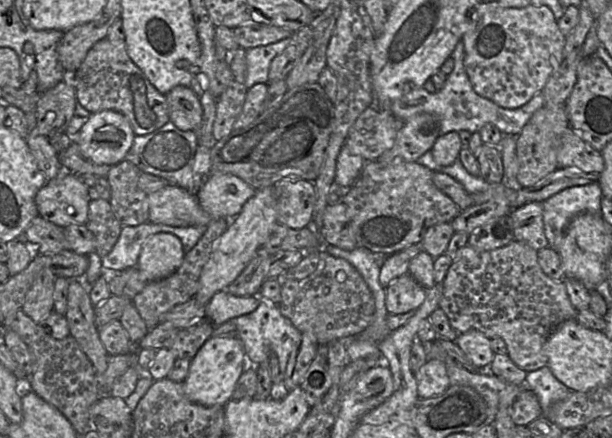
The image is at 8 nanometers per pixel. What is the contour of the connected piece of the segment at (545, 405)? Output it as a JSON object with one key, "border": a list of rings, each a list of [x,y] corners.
{"border":[[[548,366],[527,372],[523,387],[536,394],[544,415],[554,403],[566,399],[571,393],[571,390],[553,375]]]}

